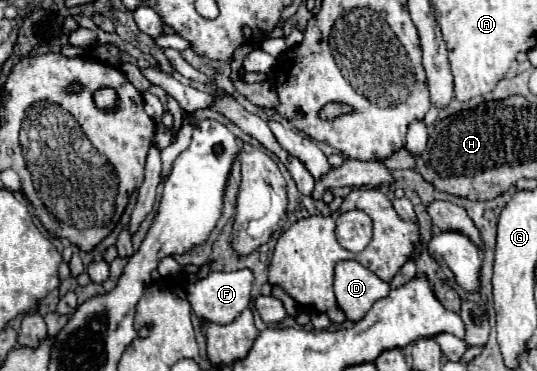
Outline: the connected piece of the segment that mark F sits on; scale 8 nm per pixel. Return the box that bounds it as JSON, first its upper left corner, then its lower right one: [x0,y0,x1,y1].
[188,268,254,324]

